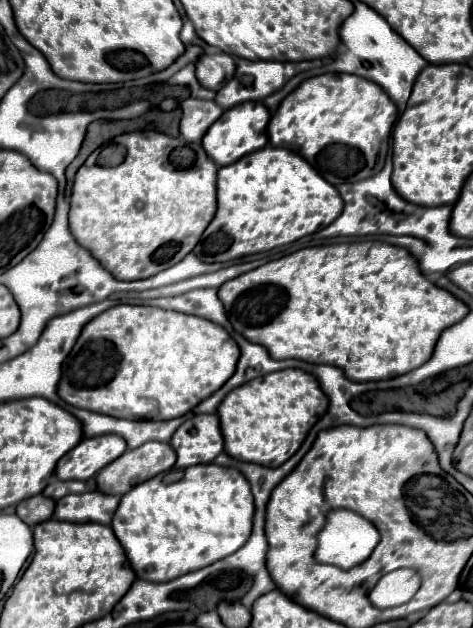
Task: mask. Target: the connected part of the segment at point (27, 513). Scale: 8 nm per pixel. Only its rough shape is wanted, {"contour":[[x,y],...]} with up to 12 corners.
{"contour":[[37,494],[17,504],[17,516],[31,528],[49,520],[55,502]]}

